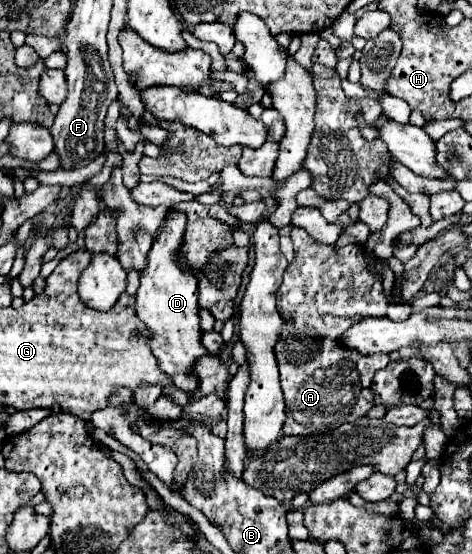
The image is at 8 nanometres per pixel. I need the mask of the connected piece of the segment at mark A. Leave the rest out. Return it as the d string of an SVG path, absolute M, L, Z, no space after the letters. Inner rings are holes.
M304 229L290 233L296 257L284 271L284 283L276 293L276 305L284 329L274 345L280 367L280 381L286 399L284 435L312 435L336 429L344 421L356 421L366 415L372 401L372 377L388 365L388 355L378 353L360 357L352 349L340 349L336 339L368 315L384 317L388 299L382 293L380 279L366 267L356 245L334 249L314 243Z

